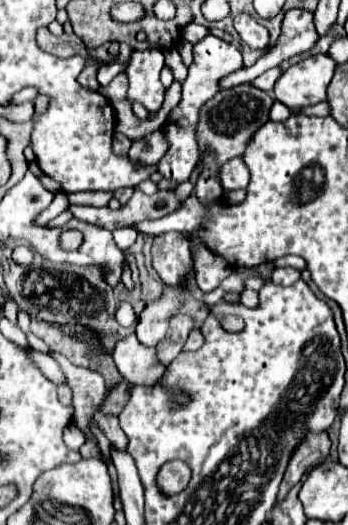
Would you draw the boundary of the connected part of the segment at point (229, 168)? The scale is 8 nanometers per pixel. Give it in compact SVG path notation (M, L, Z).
M234 157L222 167L222 187L224 189L246 189L250 183L250 171L242 165L242 157Z

